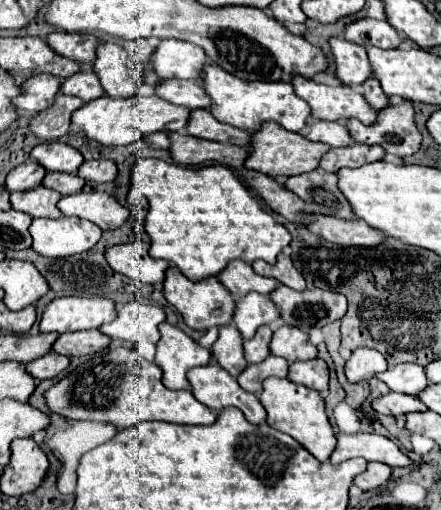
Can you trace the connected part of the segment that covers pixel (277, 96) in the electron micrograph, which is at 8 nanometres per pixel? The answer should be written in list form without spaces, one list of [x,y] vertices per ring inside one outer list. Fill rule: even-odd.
[[[209,64],[209,66],[203,66],[201,70],[201,86],[203,90],[207,90],[207,96],[211,98],[211,102],[215,102],[215,106],[211,106],[209,112],[215,114],[219,122],[225,122],[235,128],[249,130],[249,132],[255,132],[265,120],[273,120],[291,132],[301,132],[307,126],[311,108],[307,106],[305,100],[301,100],[293,92],[293,86],[289,82],[239,80],[233,74],[227,74],[227,70],[215,64]]]

